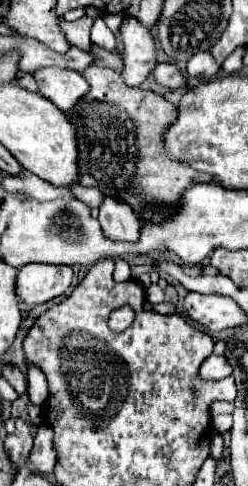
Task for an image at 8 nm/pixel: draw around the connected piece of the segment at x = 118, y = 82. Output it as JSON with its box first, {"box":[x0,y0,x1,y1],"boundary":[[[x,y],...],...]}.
{"box":[69,46,213,218],"boundary":[[[91,46],[91,50],[97,60],[83,70],[91,90],[75,104],[75,110],[69,116],[79,140],[81,184],[95,186],[111,198],[119,198],[119,194],[127,190],[123,200],[137,212],[137,218],[163,218],[163,214],[179,202],[179,194],[183,194],[187,186],[211,182],[213,178],[211,174],[191,170],[191,166],[167,158],[163,134],[167,126],[175,122],[177,106],[153,90],[127,86],[119,74],[119,70],[123,70],[123,60],[117,52],[99,46]]]}

